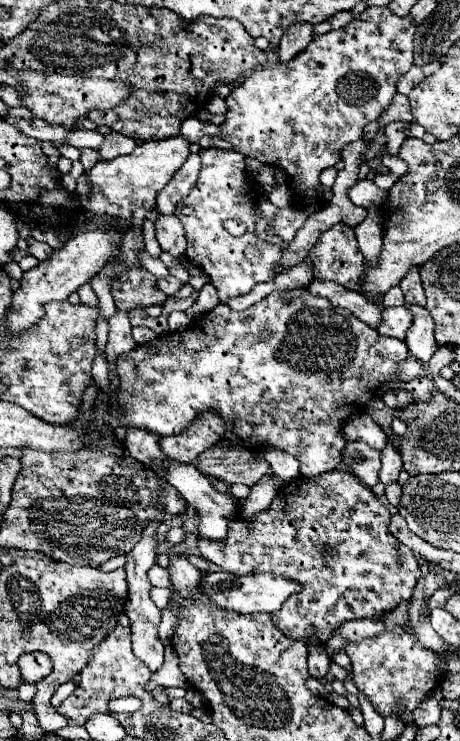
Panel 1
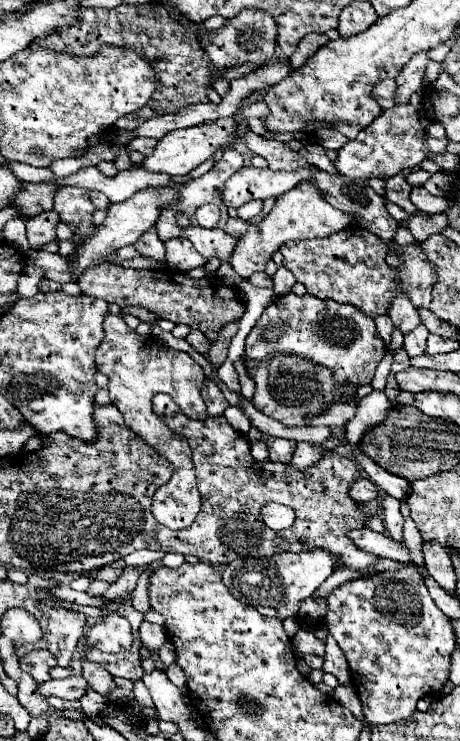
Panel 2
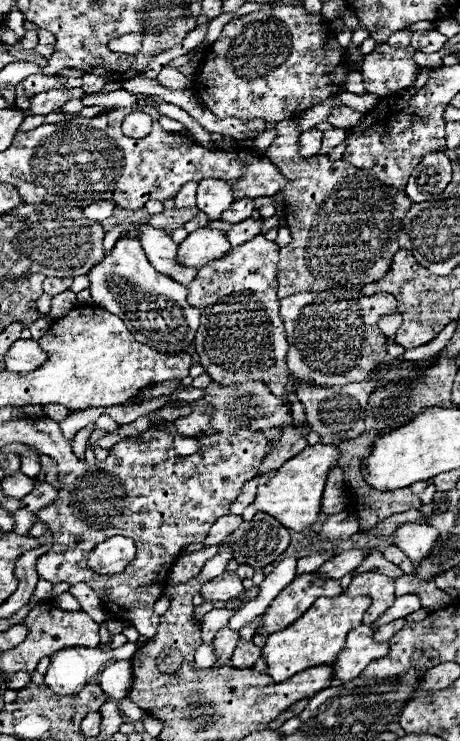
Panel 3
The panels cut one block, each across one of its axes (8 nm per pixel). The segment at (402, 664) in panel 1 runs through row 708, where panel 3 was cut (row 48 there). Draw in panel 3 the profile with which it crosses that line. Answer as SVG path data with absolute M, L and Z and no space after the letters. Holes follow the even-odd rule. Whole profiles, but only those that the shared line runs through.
M378 44L372 54L364 56L362 78L368 92L376 96L396 94L416 80L418 64L414 62L414 48L390 48L388 44Z

